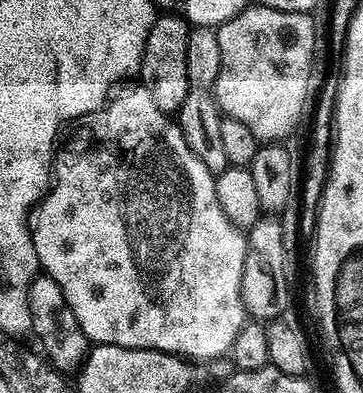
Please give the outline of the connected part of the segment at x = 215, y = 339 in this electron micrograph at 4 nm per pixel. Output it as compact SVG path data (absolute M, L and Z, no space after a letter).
M134 84L130 90L122 94L114 93L98 110L84 114L72 123L73 131L65 143L60 143L53 159L51 185L44 198L35 210L31 222L33 243L37 253L40 269L63 292L71 312L75 312L75 320L79 320L79 328L89 337L90 343L99 346L122 346L123 348L139 348L140 350L162 350L163 353L180 355L184 359L217 358L228 355L235 336L247 321L245 305L241 302L241 280L243 278L243 260L247 238L237 226L223 216L223 208L219 208L219 199L215 197L215 176L207 172L203 160L187 148L187 140L181 127L170 115L164 114L155 104L151 92L140 84Z

